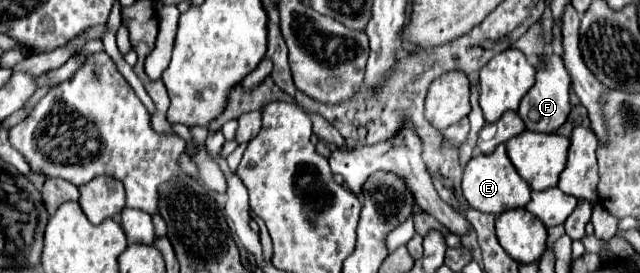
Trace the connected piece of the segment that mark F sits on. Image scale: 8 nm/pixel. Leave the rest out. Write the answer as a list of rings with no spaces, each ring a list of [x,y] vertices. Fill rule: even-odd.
[[[544,55],[546,61],[550,61],[550,69],[538,69],[536,71],[536,83],[534,89],[522,99],[522,105],[518,109],[518,115],[522,117],[526,129],[538,131],[538,133],[554,133],[558,131],[570,113],[570,101],[568,101],[568,87],[570,87],[570,75],[564,67],[562,57],[558,55]]]

